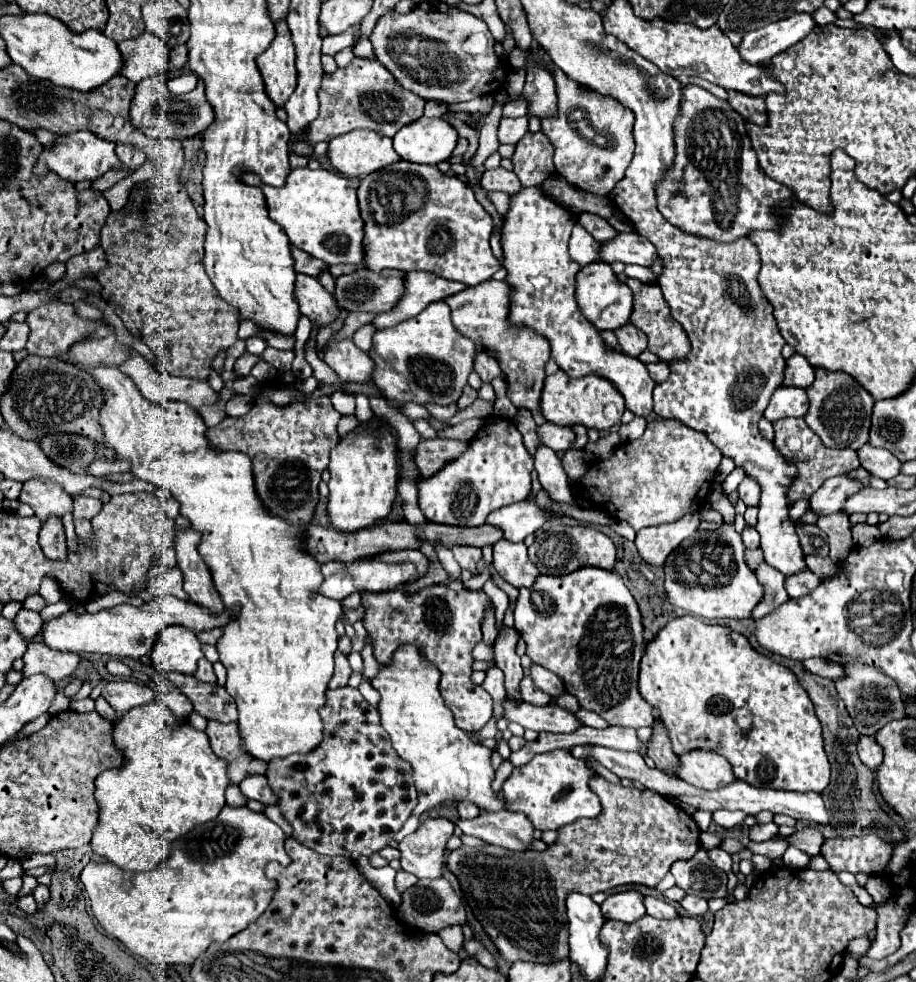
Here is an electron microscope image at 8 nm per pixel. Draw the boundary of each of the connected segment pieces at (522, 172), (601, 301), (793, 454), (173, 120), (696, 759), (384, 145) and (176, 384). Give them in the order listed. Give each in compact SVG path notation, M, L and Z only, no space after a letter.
M527 133L519 145L515 145L513 165L515 175L519 177L523 187L539 187L547 177L553 175L551 165L551 143L543 133Z
M591 263L585 265L577 277L577 305L587 317L587 321L593 323L599 331L615 331L621 325L629 323L633 311L633 297L631 289L617 281L607 263Z
M779 419L773 423L773 429L775 429L775 439L773 439L775 447L787 457L787 461L795 463L799 469L799 477L793 481L793 485L789 489L789 501L811 497L811 493L815 493L815 489L819 489L825 479L843 475L843 473L859 467L859 459L857 459L855 451L825 447L821 443L821 439L815 433L811 433L805 419Z
M167 71L163 75L143 79L137 83L137 93L131 103L131 121L133 125L143 131L147 137L167 137L167 139L185 139L193 135L201 135L215 119L213 107L205 99L205 87L199 79L197 87L185 95L173 95L167 87L167 81L175 75L175 71Z
M689 751L677 757L679 767L673 771L675 777L699 789L715 791L735 779L731 765L727 765L727 759L711 751Z
M355 129L329 141L331 165L347 177L361 177L397 163L401 157L391 147L391 139L369 129Z
M129 353L127 361L119 365L119 369L133 379L139 393L155 403L181 401L193 409L201 405L211 405L217 401L217 393L209 387L207 381L191 381L181 379L169 373L159 373L145 357L139 353Z

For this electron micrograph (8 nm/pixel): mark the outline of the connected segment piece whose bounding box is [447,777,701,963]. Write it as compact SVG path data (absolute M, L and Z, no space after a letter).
M591 777L589 789L601 801L601 813L593 819L579 819L557 831L557 839L545 851L509 851L495 845L483 847L461 847L449 853L447 867L461 881L463 895L481 921L483 929L501 951L507 961L533 961L551 963L561 961L567 955L567 921L557 891L609 891L619 885L645 885L655 887L671 869L675 861L687 861L695 855L699 845L701 829L681 807L667 801L655 791L641 791L635 787L623 787L605 781L603 777Z

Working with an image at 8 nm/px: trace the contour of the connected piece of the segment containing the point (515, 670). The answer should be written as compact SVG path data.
M503 627L501 635L495 641L495 663L505 673L505 691L507 697L515 703L523 703L519 693L519 681L523 679L523 667L519 663L519 655L515 653L515 645L519 641L519 633L515 629Z

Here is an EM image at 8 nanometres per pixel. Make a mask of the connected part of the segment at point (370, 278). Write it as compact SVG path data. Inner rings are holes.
M357 269L351 275L341 275L335 279L335 301L341 309L347 311L369 311L369 313L383 313L393 309L393 305L403 295L403 275L395 269L385 269L383 273L371 273L369 269Z

